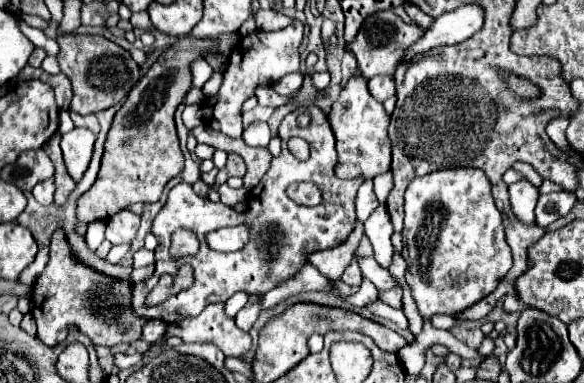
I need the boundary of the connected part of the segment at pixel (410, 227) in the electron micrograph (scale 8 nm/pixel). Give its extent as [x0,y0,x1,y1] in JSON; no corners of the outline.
[401,168,513,318]

